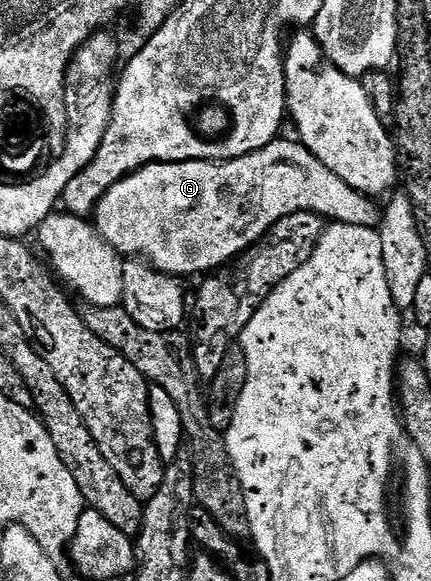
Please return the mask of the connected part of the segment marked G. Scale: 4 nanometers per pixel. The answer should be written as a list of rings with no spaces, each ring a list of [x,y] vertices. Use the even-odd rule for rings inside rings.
[[[298,140],[283,141],[270,142],[268,146],[255,150],[252,154],[246,154],[240,158],[229,158],[226,162],[151,162],[148,166],[143,166],[139,170],[132,170],[119,182],[114,182],[97,203],[93,211],[93,226],[120,256],[142,256],[163,274],[174,274],[176,276],[201,274],[200,276],[203,276],[208,272],[218,271],[220,268],[226,267],[232,260],[238,259],[244,252],[250,251],[256,243],[268,237],[271,226],[277,224],[282,217],[289,216],[290,213],[307,210],[309,213],[320,214],[323,219],[330,220],[332,223],[340,222],[341,224],[372,228],[380,225],[381,206],[375,203],[378,201],[372,200],[368,195],[359,190],[354,190],[349,184],[345,184],[345,180],[341,180],[341,176],[337,176],[337,172],[329,172],[329,168],[325,168],[325,164],[321,164],[321,160],[317,160],[317,156],[313,156],[313,152],[304,148],[302,142]]]

